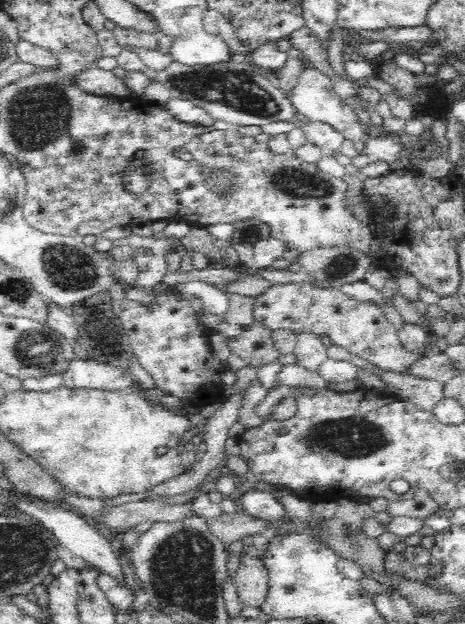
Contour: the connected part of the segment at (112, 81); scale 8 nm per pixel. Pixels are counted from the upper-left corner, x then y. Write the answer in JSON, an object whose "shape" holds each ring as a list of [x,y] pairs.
{"shape":[[[97,66],[80,71],[76,76],[80,88],[96,96],[115,97],[126,99],[132,95],[132,89],[124,83],[123,78],[118,78],[113,71],[107,71]]]}

